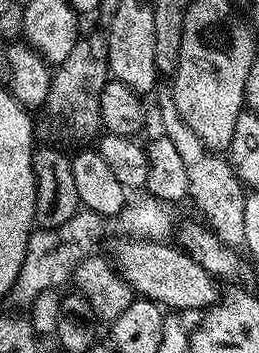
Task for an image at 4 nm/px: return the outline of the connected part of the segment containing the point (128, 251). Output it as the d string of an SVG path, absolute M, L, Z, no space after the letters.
M119 237L112 245L110 254L116 271L131 286L136 296L152 299L160 307L175 313L203 311L215 306L221 299L220 284L215 276L201 269L201 265L197 265L197 261L193 261L193 257L182 247L171 245L170 242L156 239Z

